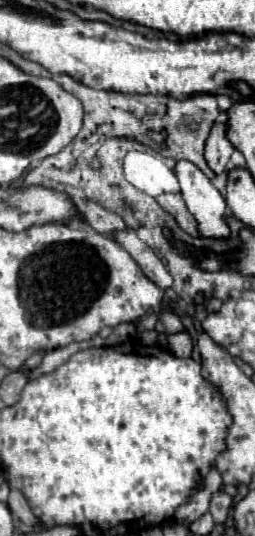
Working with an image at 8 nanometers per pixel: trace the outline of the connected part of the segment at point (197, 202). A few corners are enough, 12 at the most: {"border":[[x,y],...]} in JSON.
{"border":[[188,160],[174,172],[200,234],[226,238],[226,202]]}

